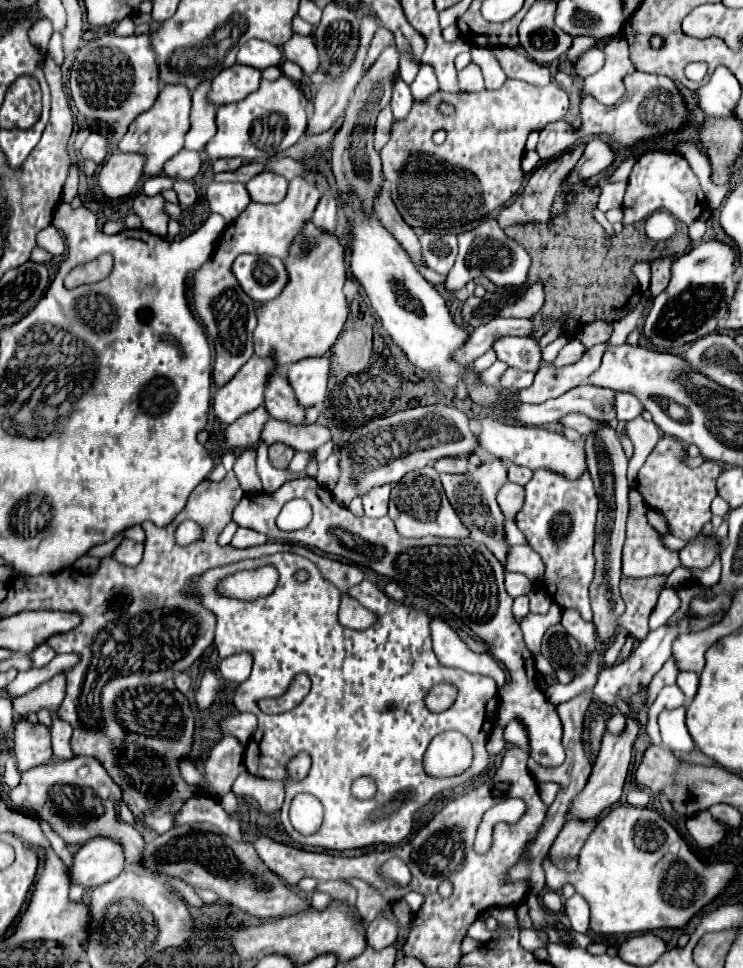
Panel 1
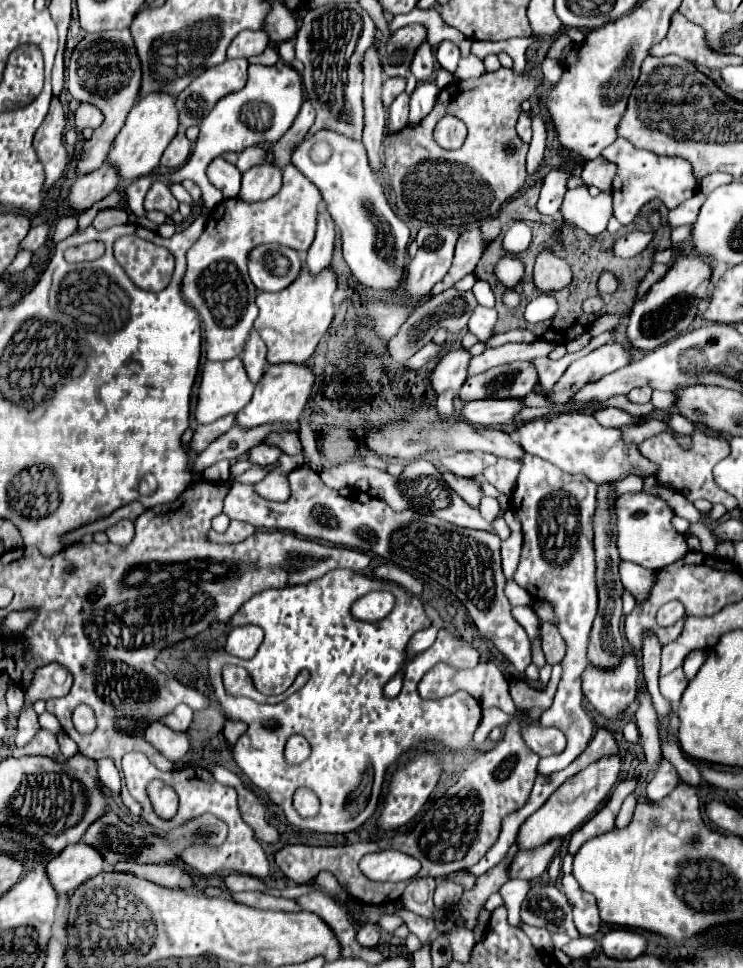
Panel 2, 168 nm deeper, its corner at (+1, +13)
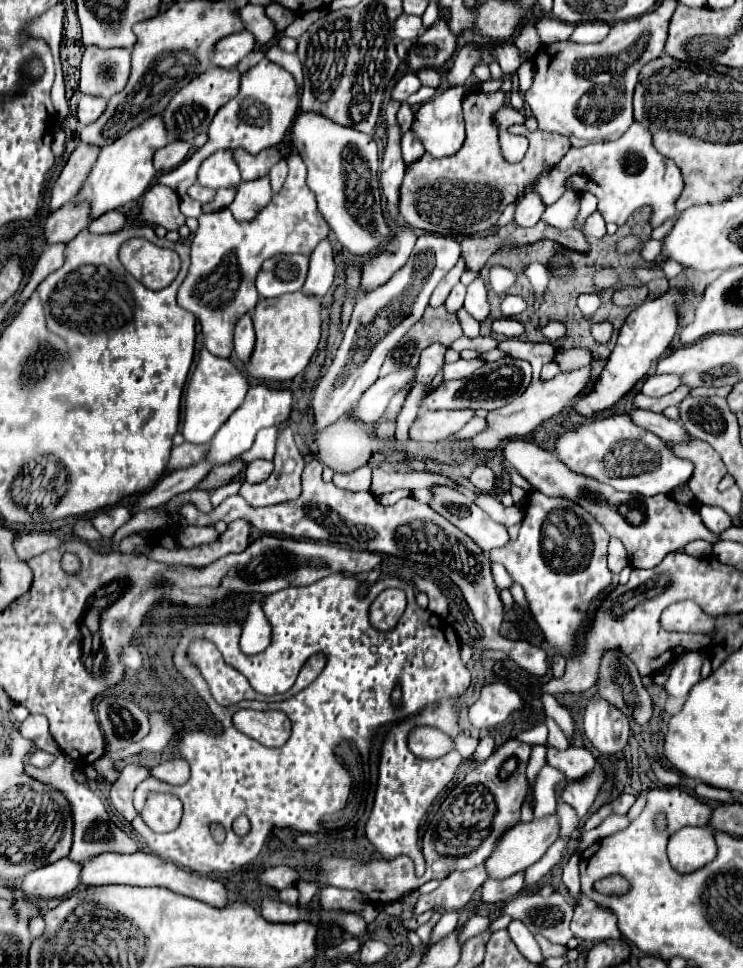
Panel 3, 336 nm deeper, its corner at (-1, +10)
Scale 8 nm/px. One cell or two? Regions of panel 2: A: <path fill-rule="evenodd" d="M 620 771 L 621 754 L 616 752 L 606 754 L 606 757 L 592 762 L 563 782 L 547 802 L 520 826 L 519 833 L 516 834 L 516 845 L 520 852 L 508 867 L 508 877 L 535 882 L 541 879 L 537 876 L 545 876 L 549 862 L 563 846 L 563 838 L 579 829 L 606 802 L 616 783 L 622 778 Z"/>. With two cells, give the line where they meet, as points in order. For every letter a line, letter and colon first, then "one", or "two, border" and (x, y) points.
A: two, border (563, 837), (558, 836), (536, 848), (522, 849), (520, 851)

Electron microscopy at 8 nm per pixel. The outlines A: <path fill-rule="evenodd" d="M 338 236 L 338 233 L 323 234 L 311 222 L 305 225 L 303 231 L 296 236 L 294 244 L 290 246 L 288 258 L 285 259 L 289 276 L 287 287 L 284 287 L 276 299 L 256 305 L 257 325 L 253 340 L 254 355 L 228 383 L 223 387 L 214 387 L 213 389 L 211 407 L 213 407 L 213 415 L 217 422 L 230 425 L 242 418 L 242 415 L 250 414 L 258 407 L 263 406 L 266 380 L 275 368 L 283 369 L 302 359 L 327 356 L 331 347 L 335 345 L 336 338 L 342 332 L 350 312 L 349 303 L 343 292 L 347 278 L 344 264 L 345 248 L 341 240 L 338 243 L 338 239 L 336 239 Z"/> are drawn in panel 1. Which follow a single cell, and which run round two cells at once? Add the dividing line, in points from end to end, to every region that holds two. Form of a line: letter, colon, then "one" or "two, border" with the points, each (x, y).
A: two, border (254, 355), (272, 357), (276, 367)

